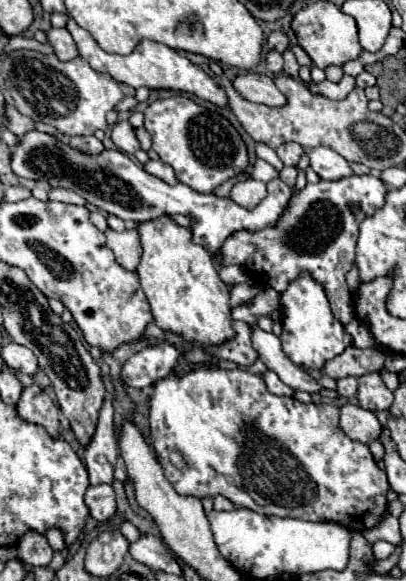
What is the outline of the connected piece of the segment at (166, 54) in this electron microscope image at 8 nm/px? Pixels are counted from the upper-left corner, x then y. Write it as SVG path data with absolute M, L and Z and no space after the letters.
M74 18L68 20L66 24L66 30L72 34L76 46L78 46L78 52L80 56L96 70L96 72L106 72L110 74L116 82L122 82L122 84L128 84L132 88L140 88L140 86L146 86L146 88L152 88L152 90L160 90L160 88L172 88L172 90L182 90L182 92L190 92L190 94L196 94L198 98L202 100L208 100L216 106L228 106L228 100L226 100L226 94L224 90L216 84L216 80L212 76L208 76L202 68L194 66L188 58L184 58L182 54L178 54L176 50L164 46L164 44L158 44L154 40L142 40L140 44L136 44L136 48L122 56L122 54L108 54L104 52L98 42L84 30L80 28Z

